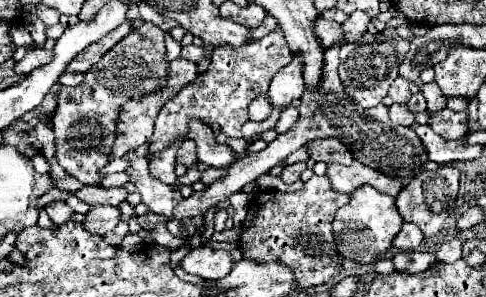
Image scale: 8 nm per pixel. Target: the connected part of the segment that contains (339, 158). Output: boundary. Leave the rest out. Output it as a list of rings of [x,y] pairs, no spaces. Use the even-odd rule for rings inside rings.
[[[316,138],[316,140],[310,140],[306,144],[306,150],[308,150],[310,158],[316,160],[316,162],[326,162],[326,164],[332,164],[332,162],[352,164],[354,162],[352,152],[338,138]]]

